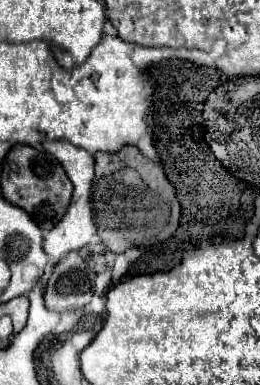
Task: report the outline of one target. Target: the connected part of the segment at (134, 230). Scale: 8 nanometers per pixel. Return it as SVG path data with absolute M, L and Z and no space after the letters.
M125 145L123 149L115 151L115 153L103 153L103 151L95 153L95 181L93 181L91 203L93 203L97 233L103 239L103 243L113 253L123 253L129 247L139 247L141 239L145 239L145 247L169 239L179 225L181 207L165 207L165 203L161 203L161 195L175 195L173 189L175 187L165 177L163 167L159 163L143 157L143 153L133 145Z

